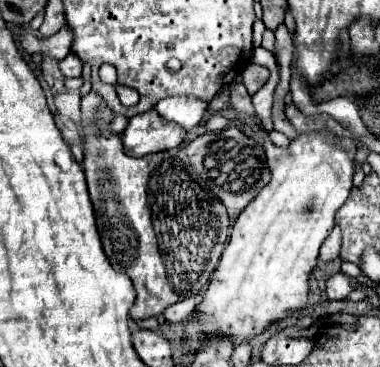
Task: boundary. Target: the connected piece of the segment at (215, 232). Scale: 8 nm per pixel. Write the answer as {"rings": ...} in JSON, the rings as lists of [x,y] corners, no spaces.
{"rings":[[[89,92],[81,98],[81,120],[85,126],[83,170],[103,250],[111,266],[133,280],[137,292],[129,316],[145,320],[163,314],[171,302],[189,298],[209,284],[223,244],[229,238],[229,216],[225,206],[199,184],[199,176],[191,174],[183,150],[163,152],[159,164],[151,156],[127,156],[121,138],[109,130],[113,116],[97,94]]]}

